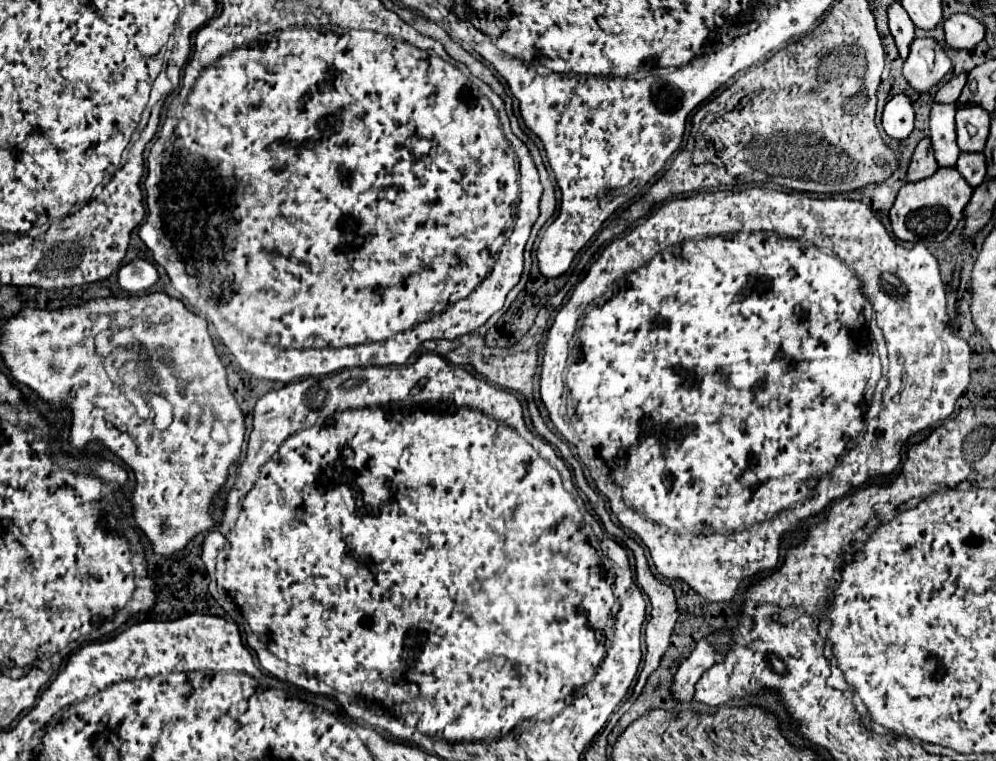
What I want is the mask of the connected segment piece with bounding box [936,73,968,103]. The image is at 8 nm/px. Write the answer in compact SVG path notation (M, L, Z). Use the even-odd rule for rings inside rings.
M960 73L956 77L952 77L948 83L944 83L938 93L936 93L936 101L942 101L942 103L956 103L960 93L962 93L962 87L966 85L966 73Z

